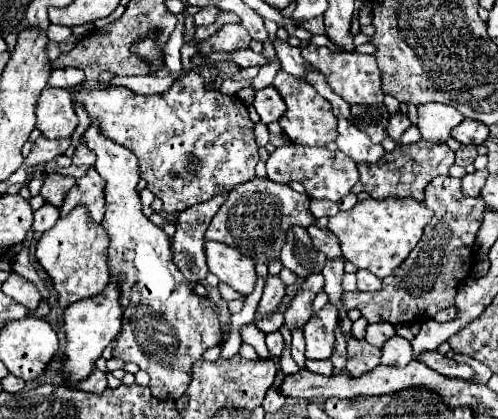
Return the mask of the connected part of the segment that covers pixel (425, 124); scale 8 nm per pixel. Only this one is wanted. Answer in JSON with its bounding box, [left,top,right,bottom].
[417,103,463,143]

